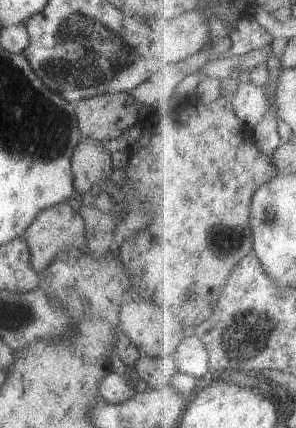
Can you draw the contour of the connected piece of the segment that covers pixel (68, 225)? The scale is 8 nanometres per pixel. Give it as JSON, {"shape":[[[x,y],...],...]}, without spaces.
{"shape":[[[68,200],[49,206],[37,212],[32,224],[28,225],[23,236],[29,248],[31,265],[42,275],[43,270],[59,255],[60,251],[70,247],[87,248],[85,237],[85,222],[78,212],[74,211]]]}

